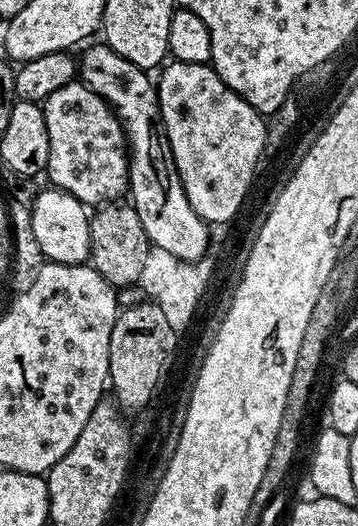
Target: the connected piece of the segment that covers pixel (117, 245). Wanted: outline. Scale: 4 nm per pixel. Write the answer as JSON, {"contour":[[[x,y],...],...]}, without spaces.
{"contour":[[[112,204],[100,208],[91,215],[90,228],[90,264],[108,283],[117,288],[135,286],[144,274],[144,265],[148,262],[150,243],[146,230],[131,204]]]}

